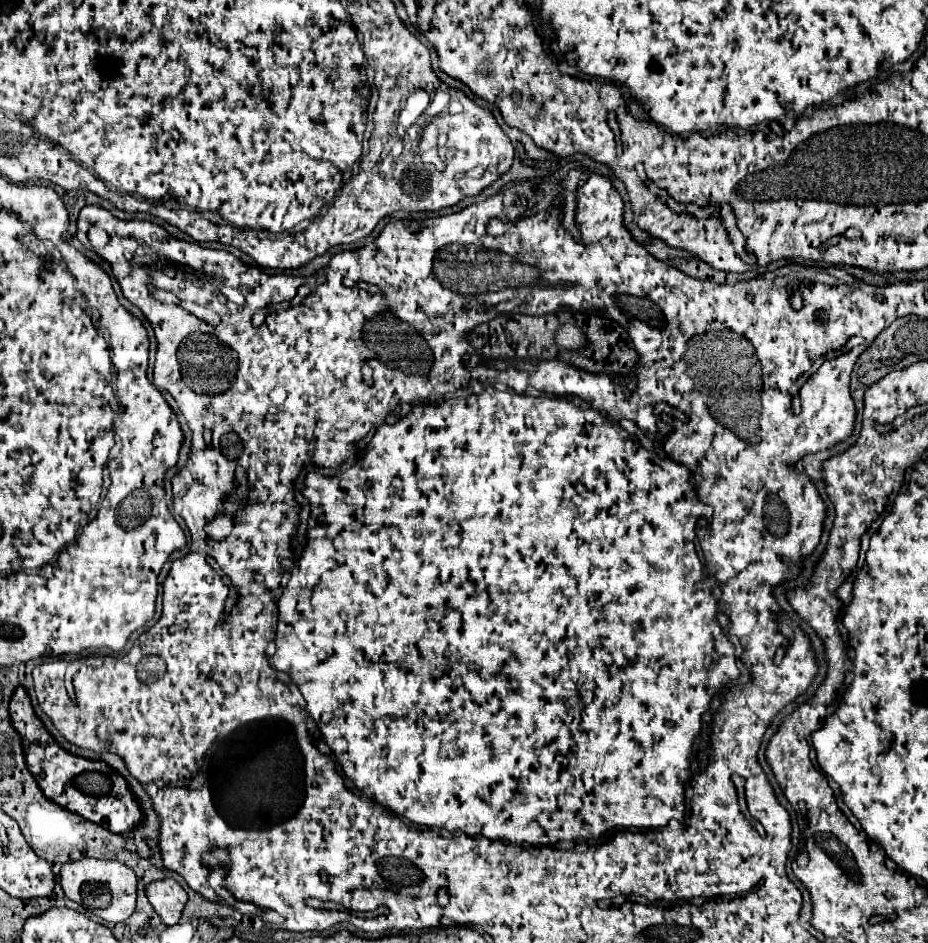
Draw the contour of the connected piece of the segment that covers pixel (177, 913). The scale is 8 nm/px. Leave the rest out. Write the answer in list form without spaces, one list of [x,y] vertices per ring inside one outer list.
[[[163,878],[163,880],[151,882],[147,886],[147,898],[153,904],[155,912],[161,916],[161,920],[169,926],[177,924],[187,900],[189,900],[183,886],[173,878]]]

